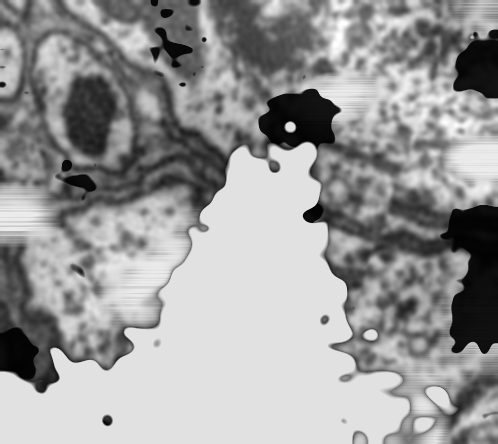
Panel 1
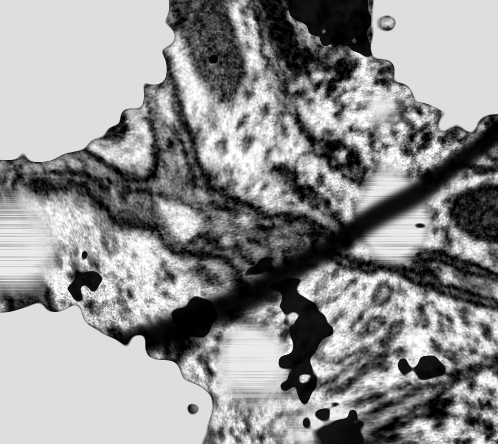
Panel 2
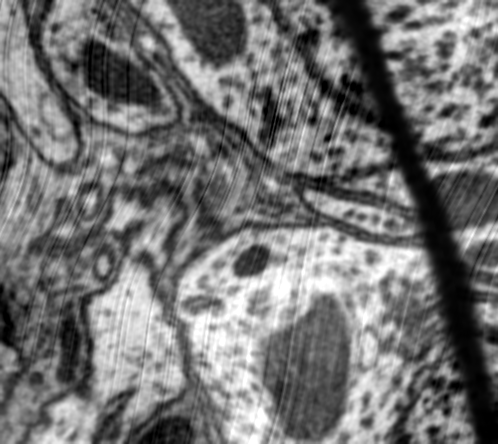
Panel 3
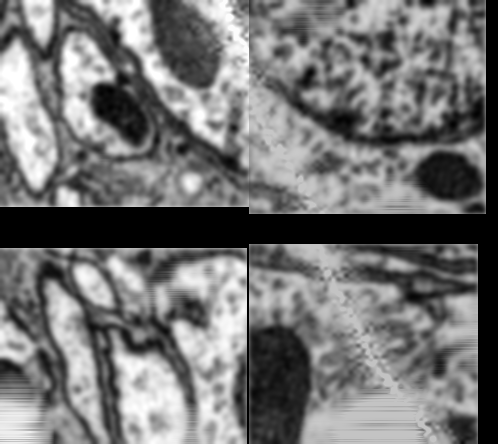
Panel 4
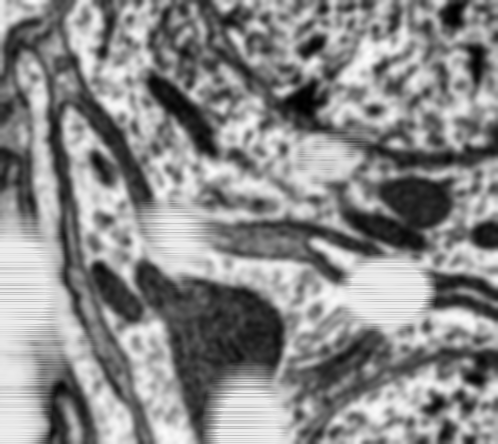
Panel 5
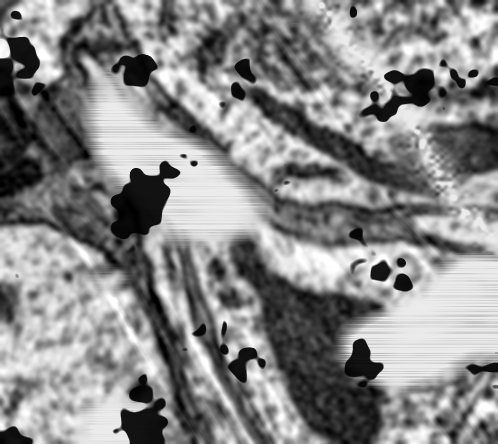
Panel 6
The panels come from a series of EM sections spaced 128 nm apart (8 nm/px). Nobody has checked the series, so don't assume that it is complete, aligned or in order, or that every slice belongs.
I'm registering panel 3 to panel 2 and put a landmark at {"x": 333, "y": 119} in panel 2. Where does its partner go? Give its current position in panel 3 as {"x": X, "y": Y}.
{"x": 327, "y": 38}

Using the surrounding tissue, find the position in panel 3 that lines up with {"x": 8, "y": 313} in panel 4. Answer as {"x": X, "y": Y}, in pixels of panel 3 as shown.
{"x": 13, "y": 298}

